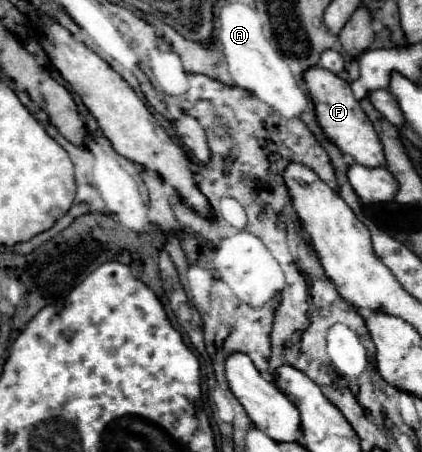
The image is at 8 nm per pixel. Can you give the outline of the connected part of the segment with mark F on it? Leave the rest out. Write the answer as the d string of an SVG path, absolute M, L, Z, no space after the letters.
M311 67L305 71L305 85L307 85L309 95L313 99L315 117L317 117L321 131L325 133L325 139L335 143L343 155L353 157L357 163L361 163L365 167L385 165L383 145L381 145L371 121L361 111L359 101L353 97L349 83L339 79L335 73L331 73L323 67Z

